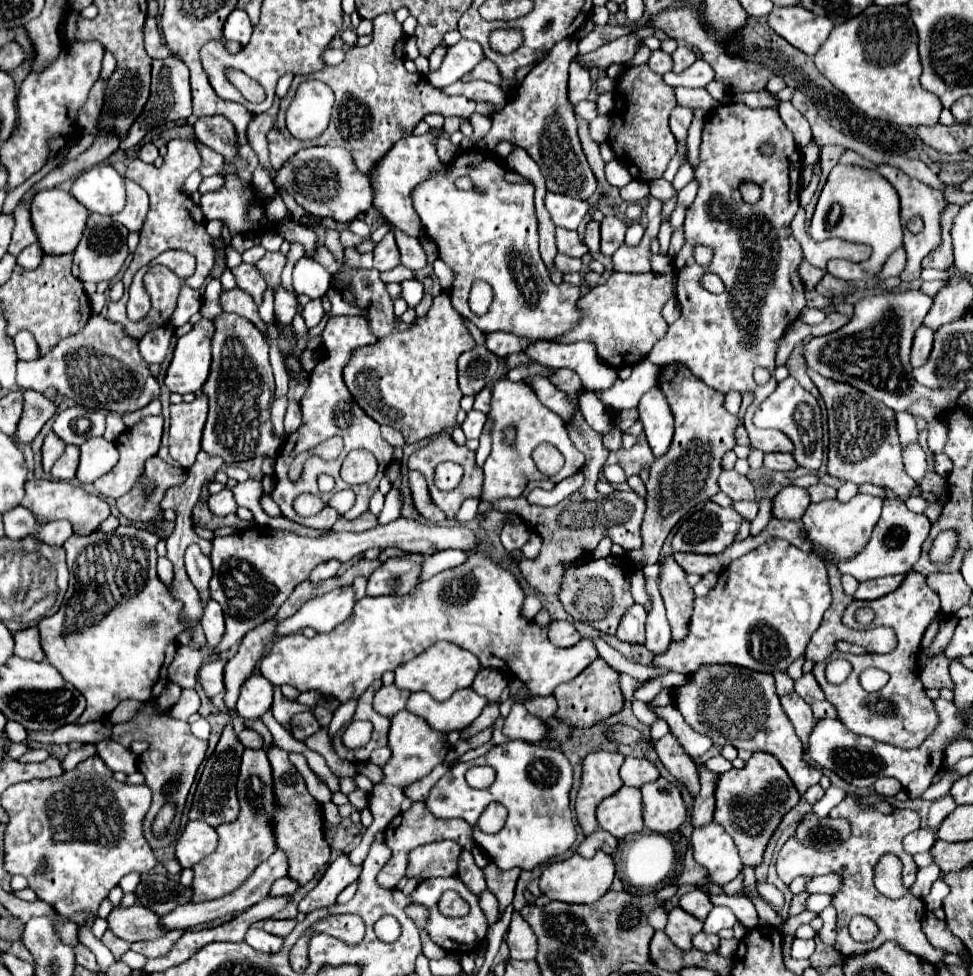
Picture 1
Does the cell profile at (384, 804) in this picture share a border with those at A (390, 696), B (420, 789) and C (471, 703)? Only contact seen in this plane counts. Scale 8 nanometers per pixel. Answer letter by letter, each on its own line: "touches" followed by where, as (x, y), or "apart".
A: touches (397, 713)
B: touches (419, 779)
C: touches (425, 721)

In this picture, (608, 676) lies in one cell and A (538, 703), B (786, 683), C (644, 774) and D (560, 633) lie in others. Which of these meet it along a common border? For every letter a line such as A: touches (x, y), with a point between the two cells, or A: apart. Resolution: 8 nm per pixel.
A: touches (557, 704)
B: apart
C: apart
D: apart

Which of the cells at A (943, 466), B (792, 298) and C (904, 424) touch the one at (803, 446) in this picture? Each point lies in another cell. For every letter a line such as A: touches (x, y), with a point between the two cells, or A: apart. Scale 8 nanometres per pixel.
A: apart
B: touches (771, 428)
C: apart

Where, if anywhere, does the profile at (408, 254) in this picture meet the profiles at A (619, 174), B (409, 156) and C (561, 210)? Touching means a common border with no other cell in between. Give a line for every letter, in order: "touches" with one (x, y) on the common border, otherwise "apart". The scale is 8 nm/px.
A: apart
B: touches (404, 231)
C: apart

